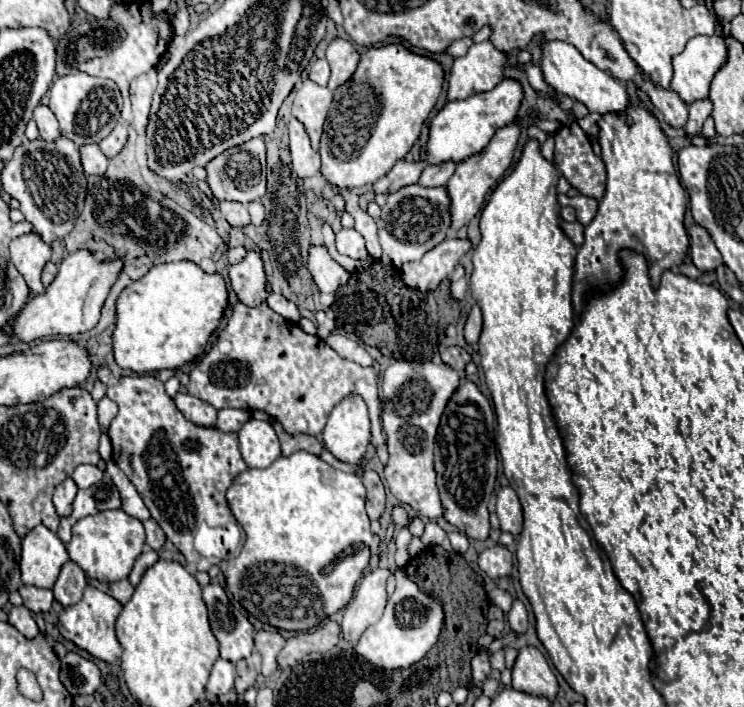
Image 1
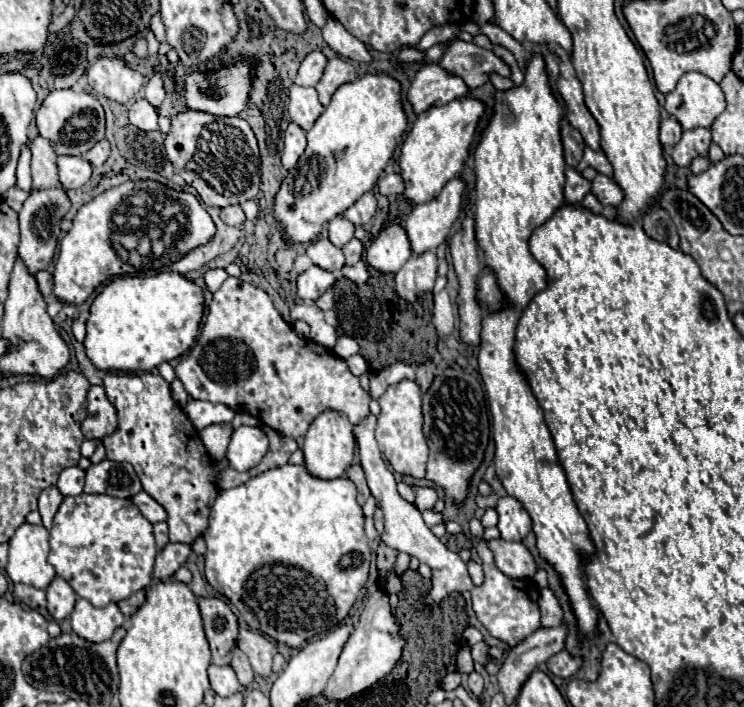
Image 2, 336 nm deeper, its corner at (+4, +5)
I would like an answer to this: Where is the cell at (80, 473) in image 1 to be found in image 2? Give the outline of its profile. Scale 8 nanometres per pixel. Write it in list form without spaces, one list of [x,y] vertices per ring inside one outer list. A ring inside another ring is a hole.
[[[68,467],[60,473],[60,479],[56,483],[58,491],[68,497],[68,495],[80,495],[84,489],[84,471],[80,467]]]

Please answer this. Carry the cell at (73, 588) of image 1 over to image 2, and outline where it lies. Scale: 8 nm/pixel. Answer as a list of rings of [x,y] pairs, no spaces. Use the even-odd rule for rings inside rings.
[[[56,577],[48,585],[46,595],[48,595],[48,613],[52,615],[52,619],[62,621],[72,613],[74,603],[76,603],[76,593],[72,591],[72,587],[64,579]]]

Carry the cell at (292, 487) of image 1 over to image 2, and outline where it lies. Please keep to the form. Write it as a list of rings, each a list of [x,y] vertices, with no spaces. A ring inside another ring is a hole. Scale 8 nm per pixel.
[[[284,465],[278,469],[270,469],[262,475],[252,477],[250,481],[246,481],[238,487],[220,491],[216,497],[216,503],[212,505],[210,523],[208,523],[208,529],[204,531],[204,537],[206,537],[206,545],[208,545],[206,555],[204,555],[204,559],[206,559],[204,577],[212,585],[212,589],[230,599],[230,603],[238,609],[238,613],[242,615],[242,619],[246,621],[246,625],[250,629],[260,631],[262,635],[268,635],[270,639],[284,643],[290,649],[296,649],[302,643],[306,643],[308,639],[312,639],[320,633],[326,633],[332,627],[340,625],[346,619],[348,611],[352,609],[354,601],[360,595],[360,589],[364,587],[364,583],[368,579],[370,545],[368,545],[366,535],[364,535],[364,513],[362,513],[362,507],[356,503],[356,485],[346,477],[338,477],[338,479],[330,479],[330,481],[312,477],[304,465]]]

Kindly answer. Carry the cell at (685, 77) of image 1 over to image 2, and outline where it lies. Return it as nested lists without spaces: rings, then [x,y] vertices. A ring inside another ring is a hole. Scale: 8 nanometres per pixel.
[[[686,73],[676,89],[666,95],[664,109],[676,117],[684,131],[710,127],[724,111],[726,101],[720,85],[702,73]]]

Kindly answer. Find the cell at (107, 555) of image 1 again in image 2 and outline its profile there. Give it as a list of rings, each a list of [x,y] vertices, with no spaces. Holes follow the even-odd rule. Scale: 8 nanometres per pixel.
[[[88,493],[64,497],[50,529],[48,563],[78,597],[88,599],[94,607],[118,603],[150,587],[156,555],[152,523],[130,499]]]

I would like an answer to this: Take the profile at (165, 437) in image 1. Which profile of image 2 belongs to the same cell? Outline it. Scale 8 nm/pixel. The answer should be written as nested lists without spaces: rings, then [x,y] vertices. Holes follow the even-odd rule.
[[[108,373],[104,377],[104,389],[118,411],[116,433],[102,439],[106,447],[106,459],[126,461],[134,467],[144,485],[144,491],[166,509],[172,543],[194,543],[194,539],[198,539],[208,527],[210,507],[218,495],[216,473],[226,465],[226,459],[208,459],[206,447],[202,445],[198,431],[180,409],[180,405],[172,399],[170,385],[158,373]]]

